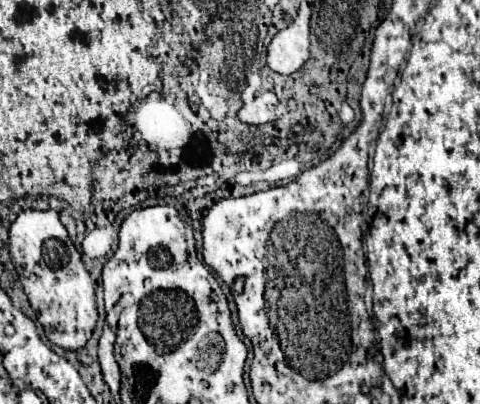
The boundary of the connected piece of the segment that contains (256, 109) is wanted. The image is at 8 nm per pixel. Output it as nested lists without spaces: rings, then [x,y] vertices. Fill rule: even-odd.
[[[263,92],[263,94],[255,96],[251,102],[243,104],[243,108],[239,110],[239,118],[241,118],[241,122],[255,124],[255,126],[269,124],[277,118],[277,114],[275,114],[277,102],[279,100],[273,92]]]

